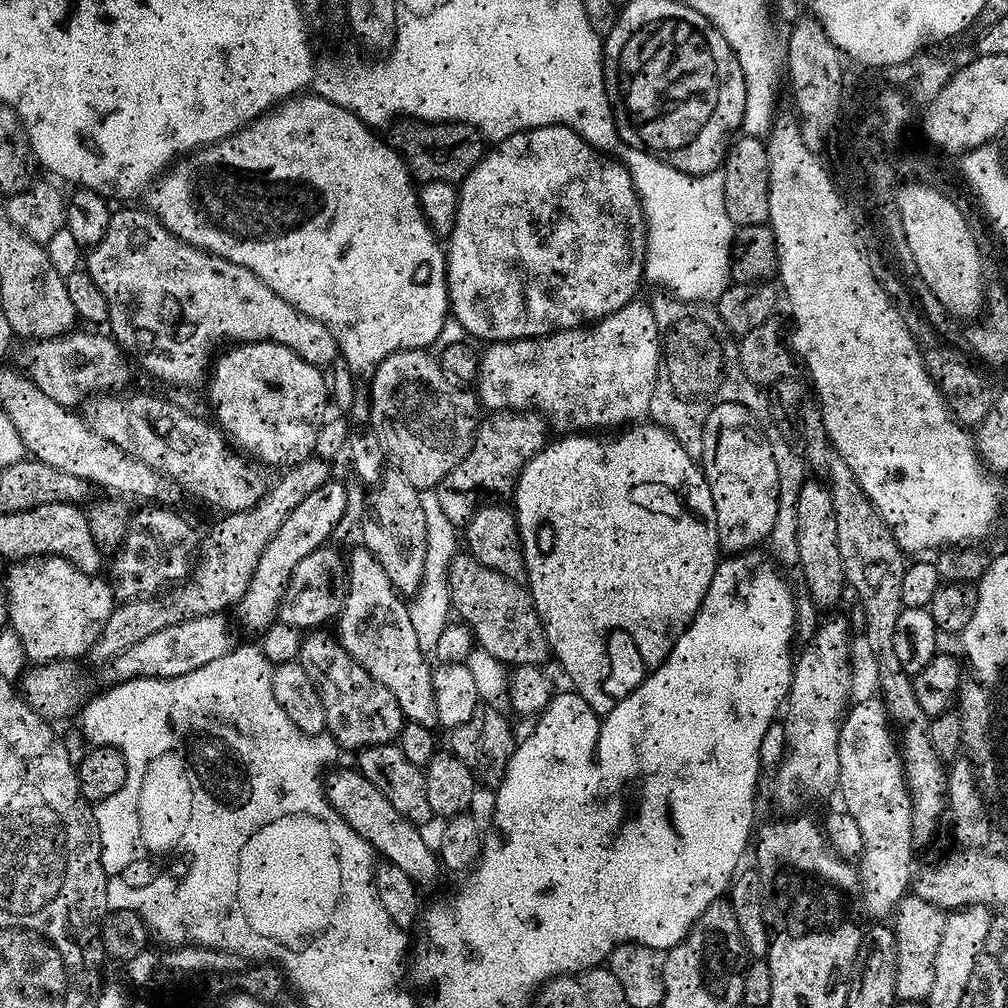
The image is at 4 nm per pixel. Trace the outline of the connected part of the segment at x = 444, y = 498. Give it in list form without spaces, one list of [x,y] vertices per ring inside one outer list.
[[[492,410],[488,417],[479,421],[476,439],[472,449],[442,478],[442,482],[434,485],[439,505],[450,522],[455,526],[467,525],[484,505],[491,505],[497,498],[513,491],[520,478],[520,471],[528,465],[528,461],[545,447],[545,423],[536,414],[524,410]]]

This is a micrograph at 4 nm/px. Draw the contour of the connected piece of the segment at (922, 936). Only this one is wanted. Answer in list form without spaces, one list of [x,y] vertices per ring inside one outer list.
[[[905,894],[894,913],[896,933],[896,994],[901,1001],[927,1001],[930,986],[934,986],[934,958],[938,954],[938,942],[942,942],[942,930],[946,916],[936,905]]]

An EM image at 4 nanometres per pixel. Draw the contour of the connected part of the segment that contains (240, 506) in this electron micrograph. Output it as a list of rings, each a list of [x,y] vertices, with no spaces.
[[[196,414],[188,420],[188,484],[183,491],[221,508],[219,511],[224,514],[244,512],[247,508],[256,507],[264,497],[266,483],[239,456],[241,453],[229,443],[225,433],[215,423],[212,424],[200,420],[200,416]]]

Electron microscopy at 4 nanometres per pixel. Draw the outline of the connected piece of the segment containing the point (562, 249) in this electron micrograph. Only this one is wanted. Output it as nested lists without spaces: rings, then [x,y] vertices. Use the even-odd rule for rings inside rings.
[[[555,124],[552,127],[516,132],[508,139],[497,141],[459,185],[455,226],[448,237],[450,243],[448,248],[446,246],[445,279],[448,282],[451,313],[468,334],[470,332],[478,338],[496,342],[535,339],[538,336],[551,335],[554,331],[567,330],[592,322],[589,316],[584,316],[584,312],[588,312],[588,300],[580,300],[580,288],[576,288],[576,280],[568,280],[568,276],[576,276],[576,268],[580,268],[580,264],[588,264],[584,256],[592,256],[592,196],[584,196],[584,180],[568,184],[566,190],[552,189],[552,168],[548,168],[548,156],[552,156],[552,140],[544,136],[544,132],[567,132],[568,129]]]

